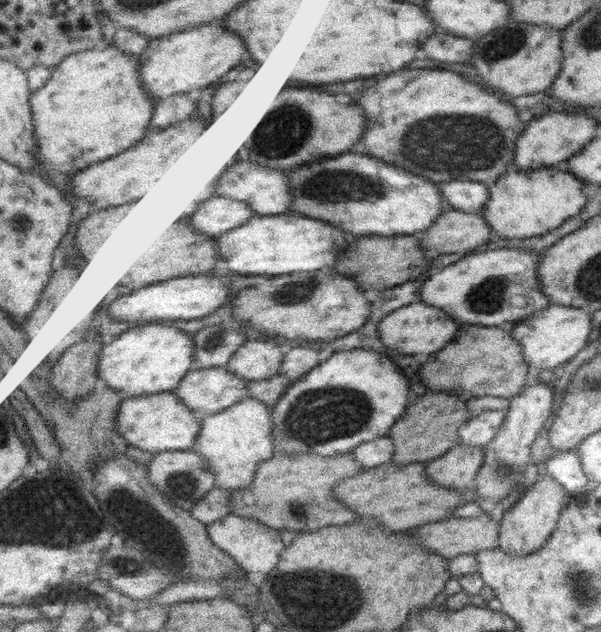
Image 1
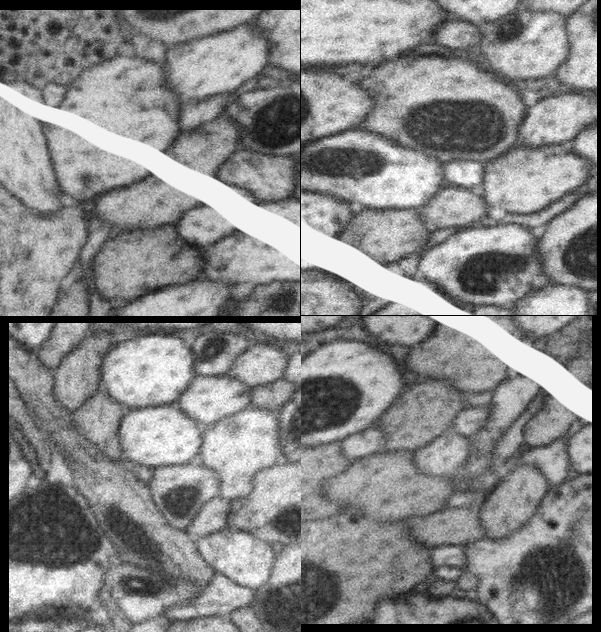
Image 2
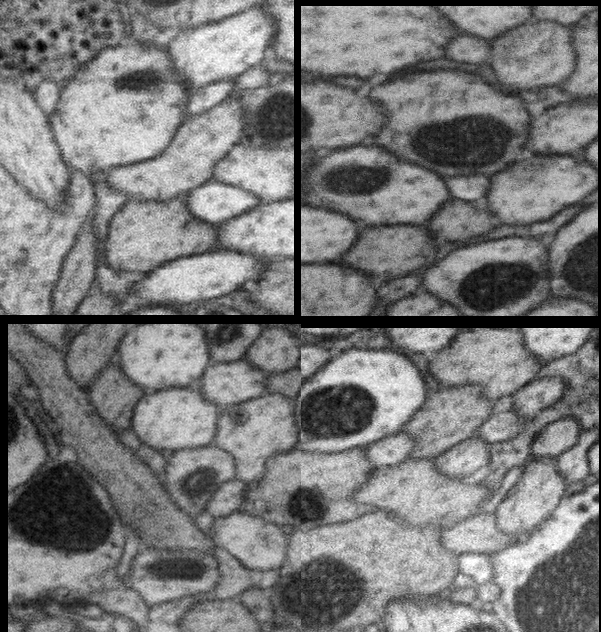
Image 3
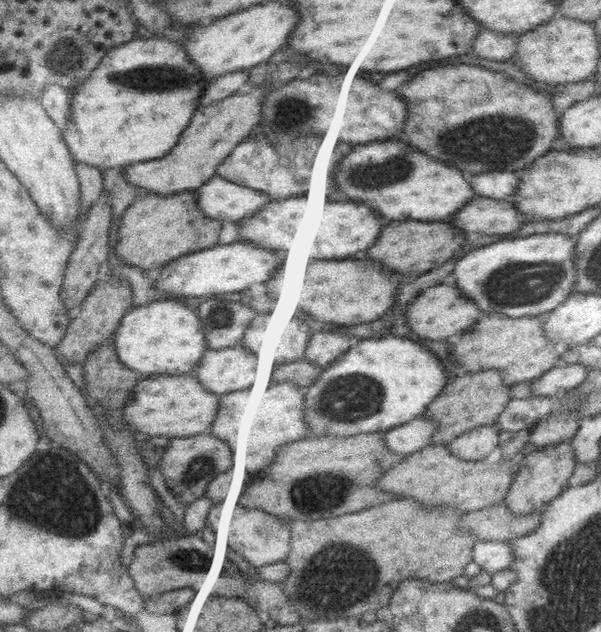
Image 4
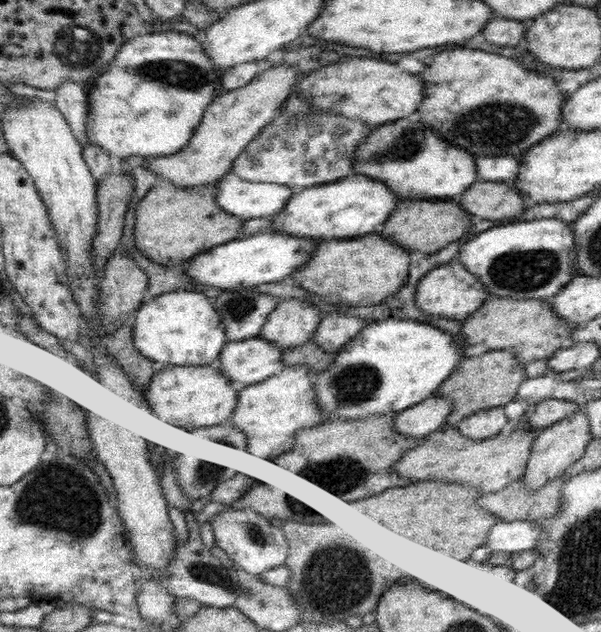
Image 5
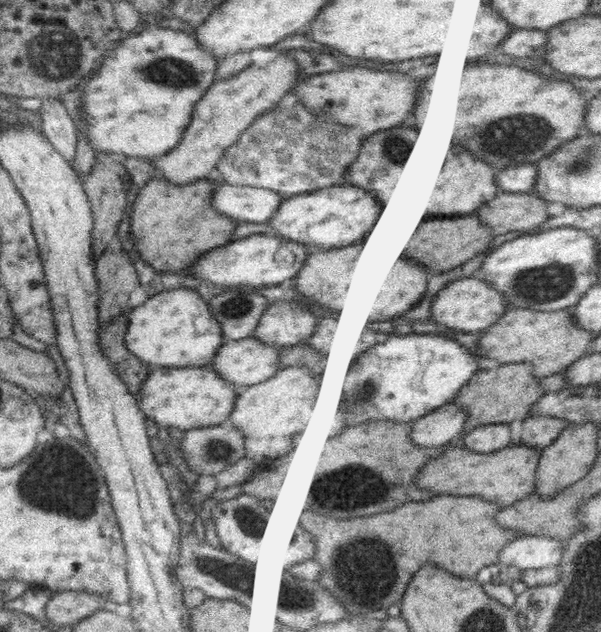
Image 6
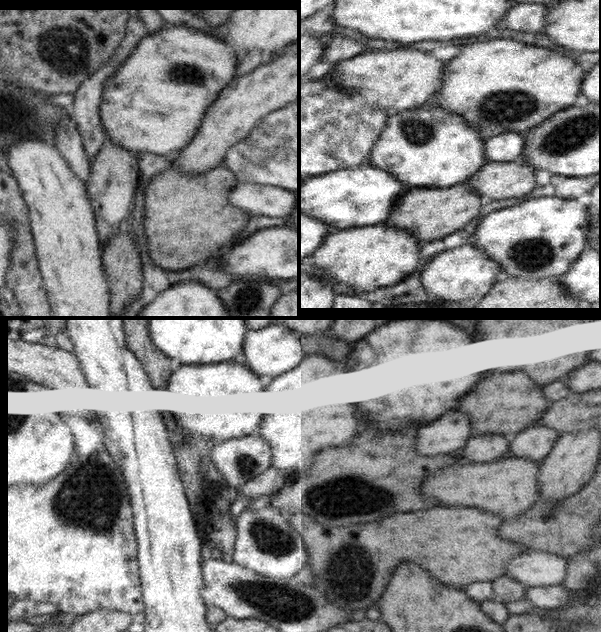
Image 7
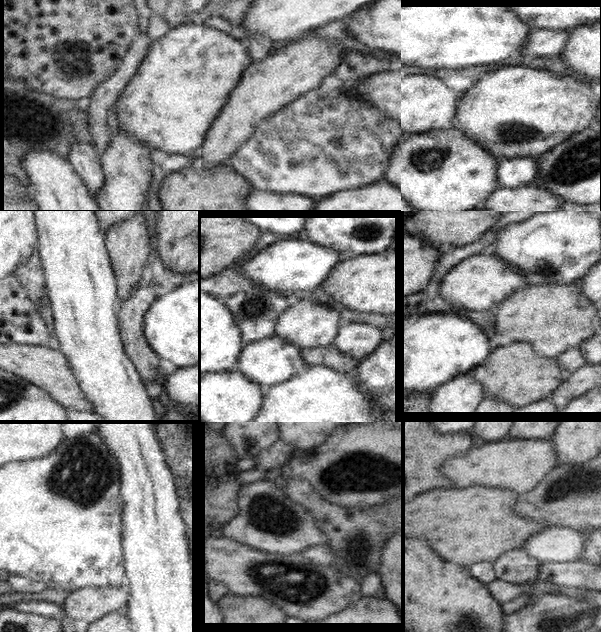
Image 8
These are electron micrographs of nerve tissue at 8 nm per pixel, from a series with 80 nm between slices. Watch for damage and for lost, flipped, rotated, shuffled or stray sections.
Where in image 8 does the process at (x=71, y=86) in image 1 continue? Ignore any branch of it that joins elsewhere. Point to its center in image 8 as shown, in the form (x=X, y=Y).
(x=189, y=76)

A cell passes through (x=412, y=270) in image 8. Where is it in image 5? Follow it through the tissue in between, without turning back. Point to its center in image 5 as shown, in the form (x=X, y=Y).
(x=368, y=270)

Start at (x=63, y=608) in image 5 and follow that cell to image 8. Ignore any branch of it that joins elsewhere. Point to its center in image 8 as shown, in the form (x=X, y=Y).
(x=91, y=604)

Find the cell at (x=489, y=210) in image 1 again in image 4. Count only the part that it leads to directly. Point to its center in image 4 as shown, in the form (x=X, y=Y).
(x=562, y=183)

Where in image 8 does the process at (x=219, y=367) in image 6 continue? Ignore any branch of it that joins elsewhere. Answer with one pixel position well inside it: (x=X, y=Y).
(x=271, y=362)

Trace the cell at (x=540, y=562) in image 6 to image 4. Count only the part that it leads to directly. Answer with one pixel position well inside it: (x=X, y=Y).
(x=491, y=557)

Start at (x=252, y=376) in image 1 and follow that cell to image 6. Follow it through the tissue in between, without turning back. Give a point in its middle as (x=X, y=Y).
(x=284, y=325)

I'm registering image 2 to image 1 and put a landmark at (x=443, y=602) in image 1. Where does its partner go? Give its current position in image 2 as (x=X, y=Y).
(x=414, y=596)

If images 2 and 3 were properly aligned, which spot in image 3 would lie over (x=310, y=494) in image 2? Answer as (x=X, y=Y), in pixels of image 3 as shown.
(x=324, y=501)

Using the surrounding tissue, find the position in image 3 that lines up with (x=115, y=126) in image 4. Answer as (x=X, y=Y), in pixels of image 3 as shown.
(x=112, y=126)

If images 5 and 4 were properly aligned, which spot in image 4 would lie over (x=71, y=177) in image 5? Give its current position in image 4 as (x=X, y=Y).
(x=64, y=187)

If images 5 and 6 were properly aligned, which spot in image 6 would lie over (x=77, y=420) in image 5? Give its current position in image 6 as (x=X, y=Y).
(x=68, y=404)

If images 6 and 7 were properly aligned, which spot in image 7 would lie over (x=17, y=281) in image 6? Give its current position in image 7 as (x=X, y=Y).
(x=20, y=288)

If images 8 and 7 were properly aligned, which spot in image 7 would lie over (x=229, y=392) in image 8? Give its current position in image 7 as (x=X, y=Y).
(x=241, y=379)

